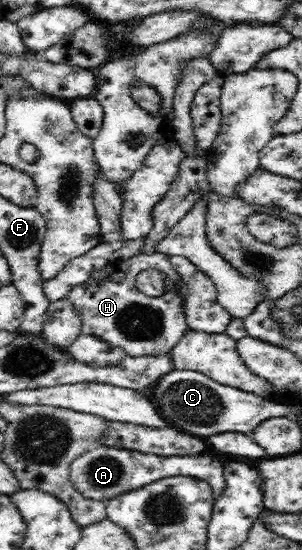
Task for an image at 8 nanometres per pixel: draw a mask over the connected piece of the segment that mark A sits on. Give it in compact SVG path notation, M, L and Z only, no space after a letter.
M95 445L92 450L85 451L74 459L69 467L69 480L80 492L82 497L102 501L111 501L119 495L150 485L160 479L171 478L176 475L201 479L211 489L213 503L216 504L226 489L224 463L206 451L190 453L190 455L148 455L140 451L128 451L124 448Z

